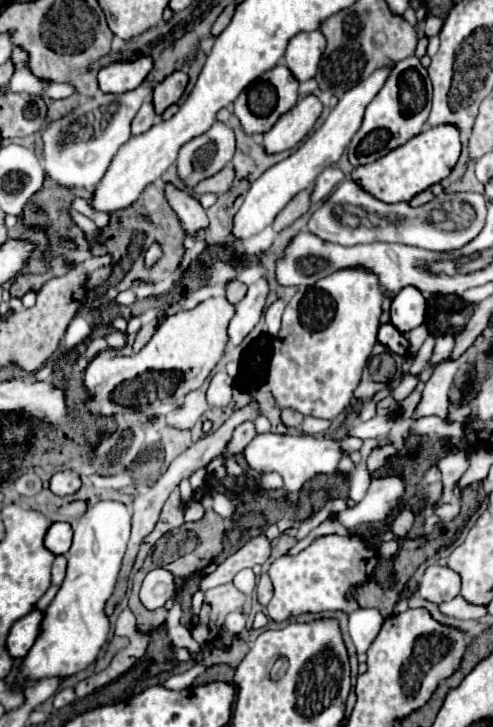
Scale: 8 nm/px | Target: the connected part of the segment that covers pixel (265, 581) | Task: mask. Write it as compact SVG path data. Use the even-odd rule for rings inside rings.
M261 574L259 584L257 584L257 600L259 600L259 604L263 604L263 606L265 606L265 604L271 600L271 596L273 596L271 580L269 580L269 576L267 576L267 574Z

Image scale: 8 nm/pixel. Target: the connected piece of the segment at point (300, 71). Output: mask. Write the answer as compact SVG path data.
M319 30L301 32L289 40L285 64L295 74L295 78L303 82L315 76L323 52L325 52L325 36Z

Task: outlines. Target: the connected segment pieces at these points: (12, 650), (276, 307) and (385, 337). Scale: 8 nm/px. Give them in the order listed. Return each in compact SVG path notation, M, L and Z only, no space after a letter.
M33 610L11 626L9 636L7 636L7 652L13 658L23 658L29 652L29 648L33 646L37 634L39 634L41 618L43 618L43 612Z
M283 300L273 302L273 304L265 310L265 322L267 322L267 328L269 328L269 334L271 334L271 336L277 336L277 332L279 332L283 310L285 310L285 302L283 302Z
M381 324L381 328L379 328L379 342L383 346L387 346L391 352L399 354L399 356L405 356L407 346L409 346L405 336L393 324Z

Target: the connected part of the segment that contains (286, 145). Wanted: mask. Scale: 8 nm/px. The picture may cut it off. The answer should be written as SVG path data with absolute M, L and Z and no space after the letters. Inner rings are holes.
M309 94L301 98L293 106L293 110L285 112L275 122L275 126L269 132L265 132L265 142L263 142L265 150L269 154L275 154L275 152L295 148L313 130L321 112L323 112L323 104L317 96Z

